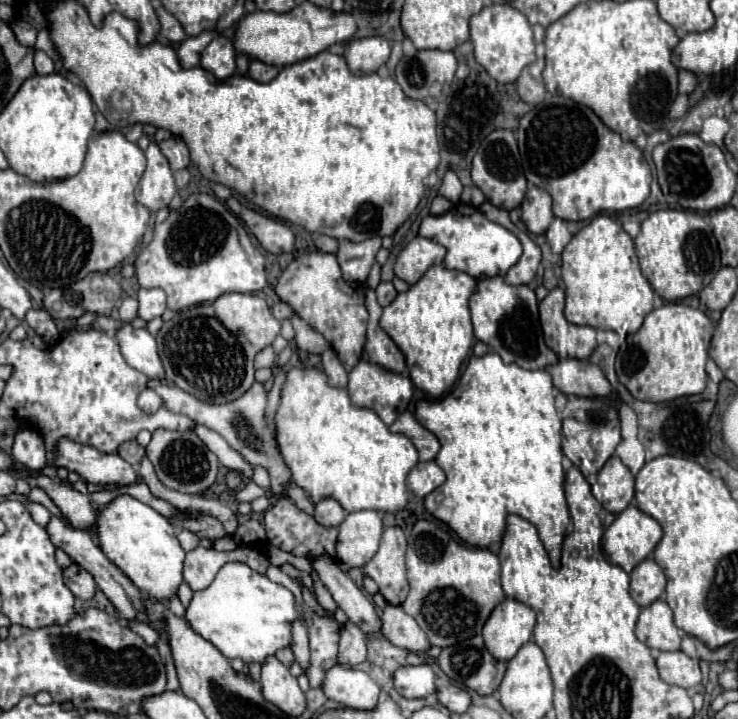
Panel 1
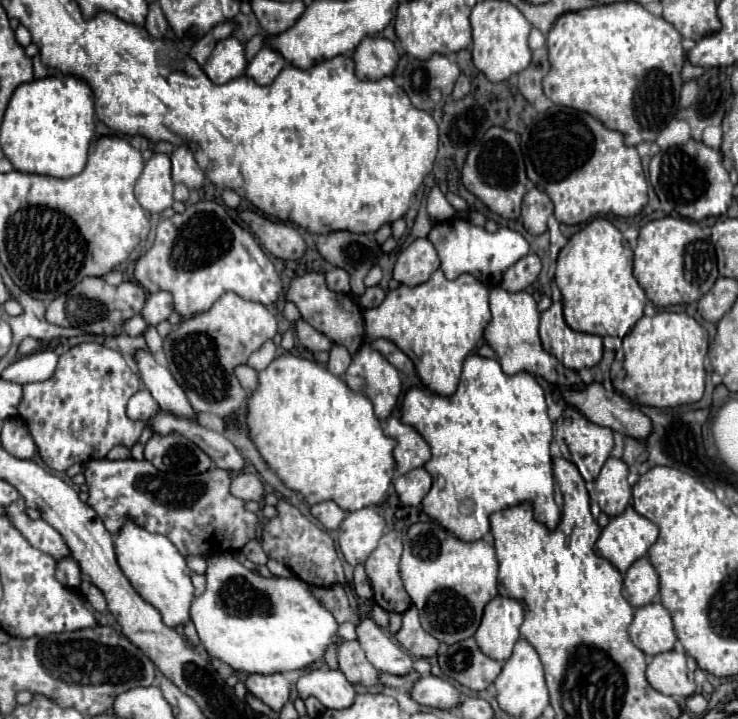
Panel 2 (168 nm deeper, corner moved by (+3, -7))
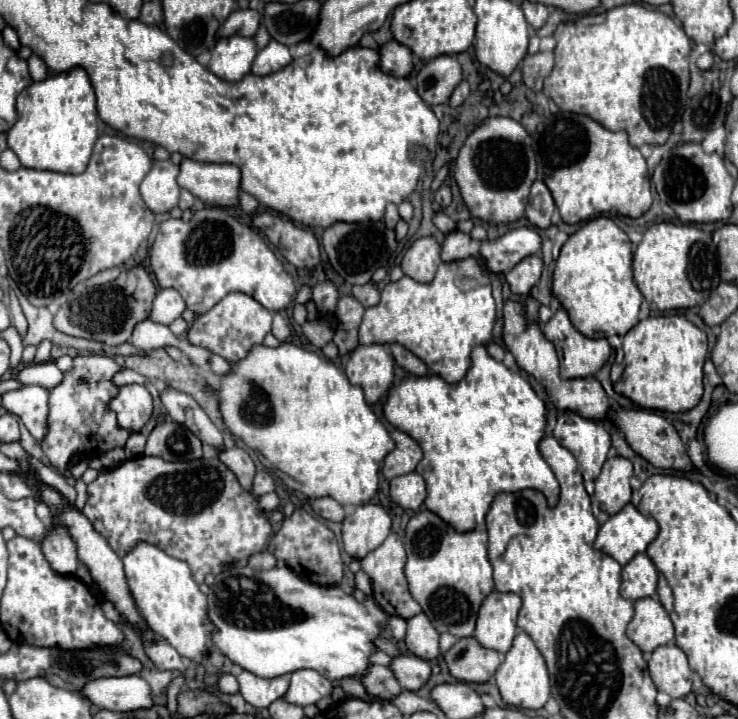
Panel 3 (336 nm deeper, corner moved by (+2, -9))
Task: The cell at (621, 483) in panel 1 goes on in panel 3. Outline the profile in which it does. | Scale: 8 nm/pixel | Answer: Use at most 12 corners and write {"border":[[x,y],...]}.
{"border":[[608,458],[590,497],[612,516],[630,502],[632,462]]}

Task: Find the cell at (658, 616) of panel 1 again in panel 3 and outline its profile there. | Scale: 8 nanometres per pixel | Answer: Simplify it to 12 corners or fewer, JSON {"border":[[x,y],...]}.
{"border":[[658,598],[634,602],[628,638],[654,652],[674,640]]}

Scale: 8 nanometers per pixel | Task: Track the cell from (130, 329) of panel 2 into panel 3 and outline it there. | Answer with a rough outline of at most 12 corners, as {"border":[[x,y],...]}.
{"border":[[152,320],[136,324],[130,342],[142,352],[172,346],[178,338]]}

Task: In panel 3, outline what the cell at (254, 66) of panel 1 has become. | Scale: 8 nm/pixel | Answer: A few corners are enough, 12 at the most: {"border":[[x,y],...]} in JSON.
{"border":[[276,40],[256,54],[252,74],[274,74],[290,58],[288,46]]}

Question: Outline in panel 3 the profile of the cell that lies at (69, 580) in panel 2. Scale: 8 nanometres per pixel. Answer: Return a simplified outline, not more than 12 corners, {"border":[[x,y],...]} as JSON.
{"border":[[64,526],[52,528],[42,552],[54,572],[72,576],[76,546]]}

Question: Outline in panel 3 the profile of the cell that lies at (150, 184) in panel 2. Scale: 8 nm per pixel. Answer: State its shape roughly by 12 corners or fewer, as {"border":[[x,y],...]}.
{"border":[[154,162],[140,184],[152,212],[178,204],[178,166]]}

